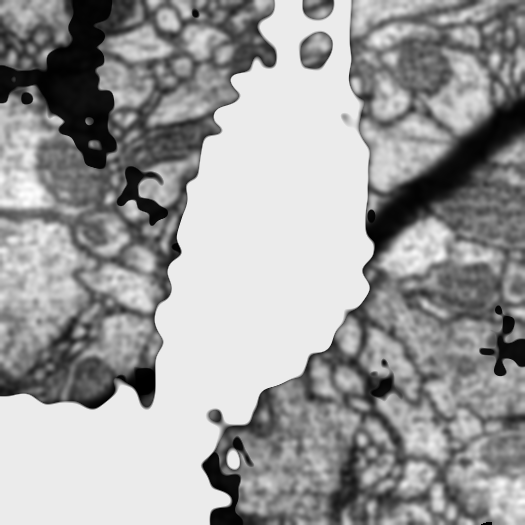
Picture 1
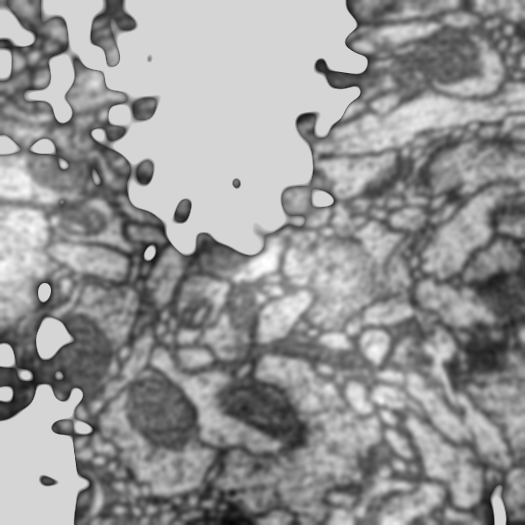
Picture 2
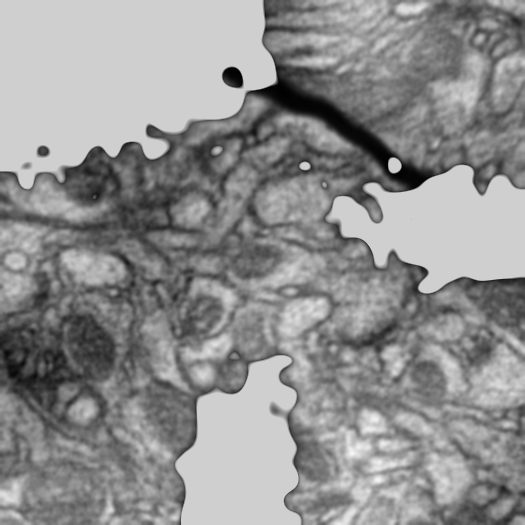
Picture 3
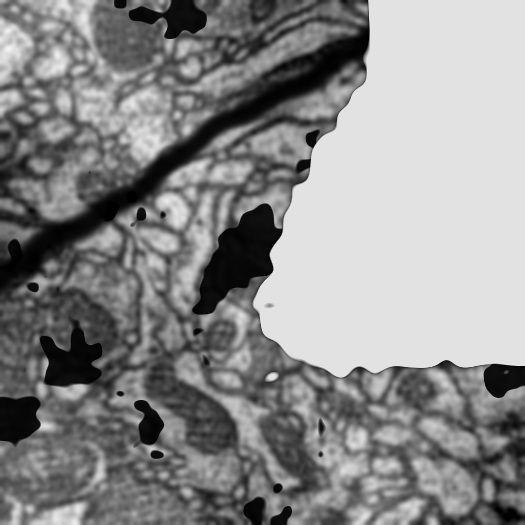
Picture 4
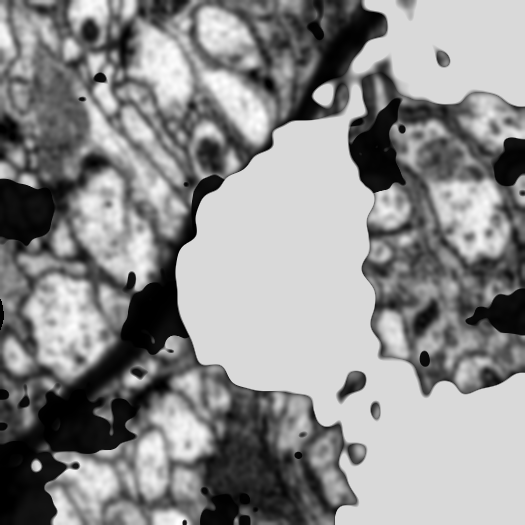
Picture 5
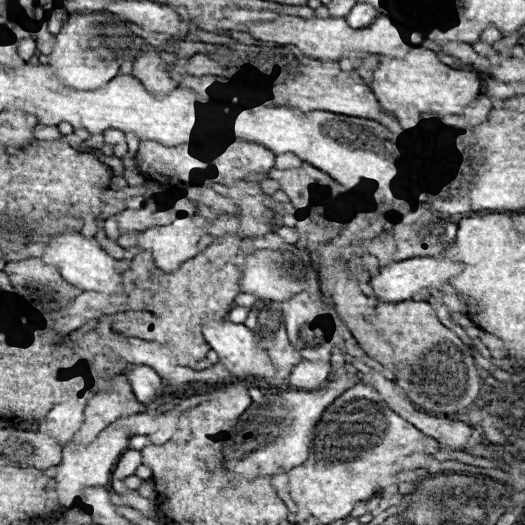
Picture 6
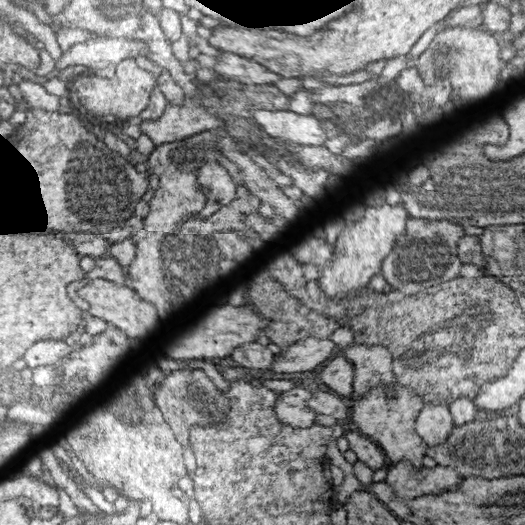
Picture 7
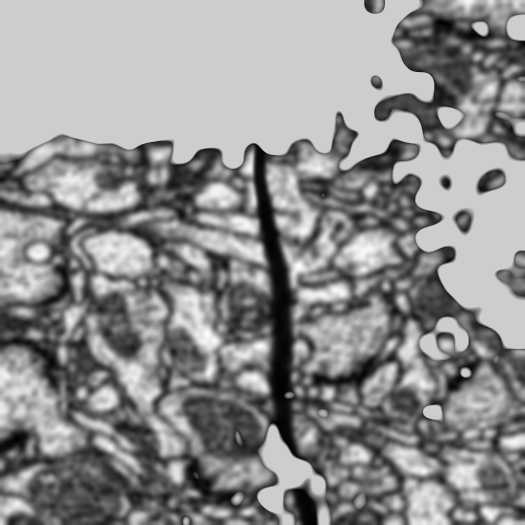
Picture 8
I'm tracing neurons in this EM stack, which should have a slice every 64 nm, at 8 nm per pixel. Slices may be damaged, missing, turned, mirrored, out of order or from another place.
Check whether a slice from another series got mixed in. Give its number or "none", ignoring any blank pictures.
5

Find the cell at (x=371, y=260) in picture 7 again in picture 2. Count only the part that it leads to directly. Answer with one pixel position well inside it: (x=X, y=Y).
(x=473, y=225)

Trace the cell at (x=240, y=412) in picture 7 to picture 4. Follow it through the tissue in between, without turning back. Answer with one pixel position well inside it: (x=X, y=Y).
(x=297, y=518)

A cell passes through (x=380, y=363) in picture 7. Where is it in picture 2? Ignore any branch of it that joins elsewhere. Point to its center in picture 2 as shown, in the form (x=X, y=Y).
(x=442, y=418)

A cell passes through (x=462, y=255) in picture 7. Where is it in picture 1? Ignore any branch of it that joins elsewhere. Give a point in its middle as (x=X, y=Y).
(x=518, y=284)

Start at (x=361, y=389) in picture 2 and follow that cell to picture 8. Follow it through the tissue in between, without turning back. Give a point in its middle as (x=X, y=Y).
(x=355, y=454)

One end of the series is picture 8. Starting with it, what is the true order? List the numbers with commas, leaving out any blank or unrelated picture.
8, 3, 4, 2, 6, 1, 7

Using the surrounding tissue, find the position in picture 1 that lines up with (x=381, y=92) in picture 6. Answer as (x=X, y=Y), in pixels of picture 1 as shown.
(x=151, y=99)

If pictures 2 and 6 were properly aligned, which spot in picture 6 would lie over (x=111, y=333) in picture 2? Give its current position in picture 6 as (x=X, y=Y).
(x=405, y=353)

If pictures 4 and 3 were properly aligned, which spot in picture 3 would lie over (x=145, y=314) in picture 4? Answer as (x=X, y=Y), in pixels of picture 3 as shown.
(x=139, y=336)

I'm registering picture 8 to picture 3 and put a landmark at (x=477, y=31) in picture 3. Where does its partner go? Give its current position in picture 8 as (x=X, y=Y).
(x=486, y=53)

